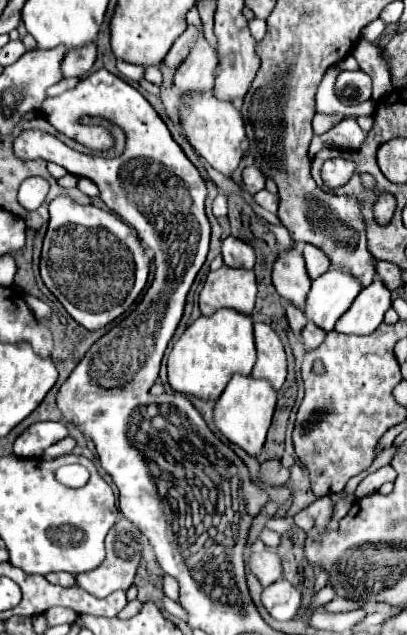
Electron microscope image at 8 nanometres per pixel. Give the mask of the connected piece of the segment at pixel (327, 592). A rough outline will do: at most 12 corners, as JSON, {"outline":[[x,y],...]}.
{"outline":[[331,585],[315,595],[313,607],[329,603],[335,597],[335,589]]}

